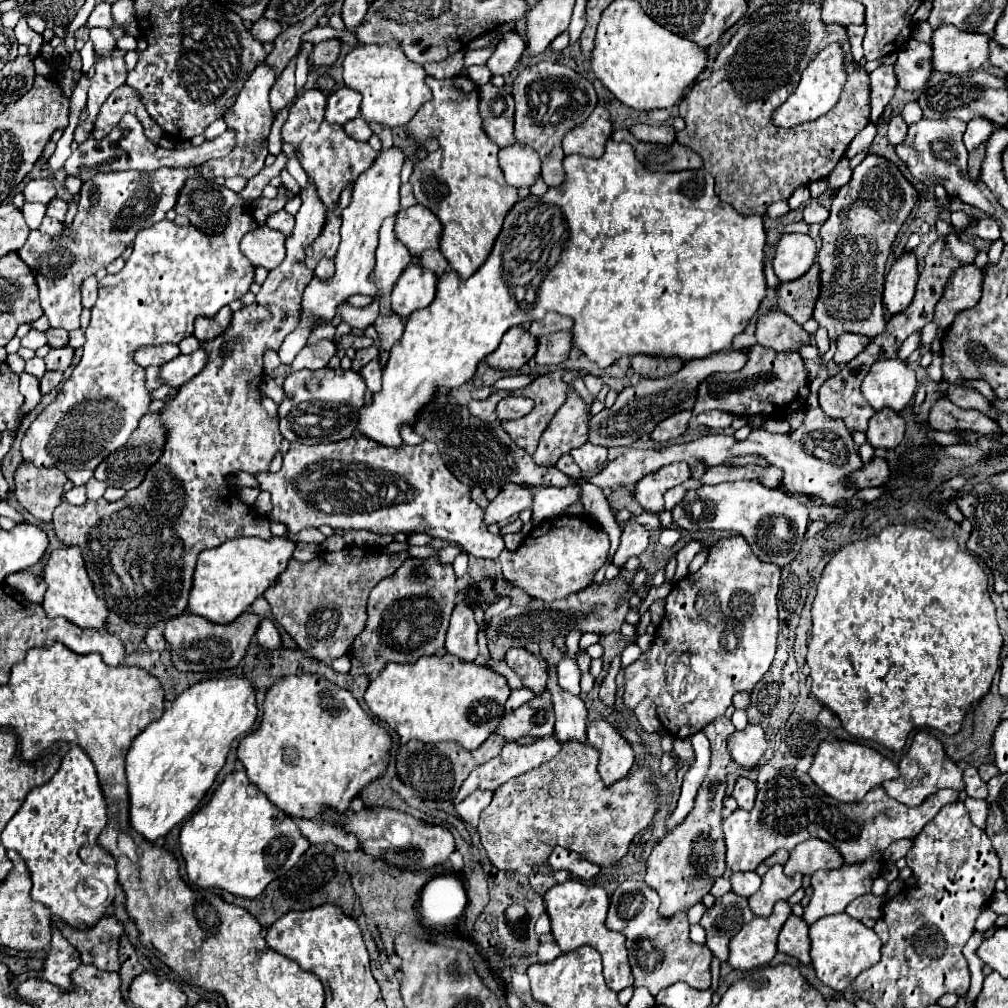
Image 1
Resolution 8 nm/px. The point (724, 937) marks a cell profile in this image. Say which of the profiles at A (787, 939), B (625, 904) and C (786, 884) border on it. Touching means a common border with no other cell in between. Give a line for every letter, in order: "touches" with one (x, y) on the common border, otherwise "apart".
A: apart
B: touches (709, 950)
C: touches (750, 908)

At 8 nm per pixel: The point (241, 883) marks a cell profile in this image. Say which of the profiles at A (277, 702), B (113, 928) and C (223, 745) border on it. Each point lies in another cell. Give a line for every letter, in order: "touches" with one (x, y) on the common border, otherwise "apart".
A: touches (266, 796)
B: apart
C: touches (189, 817)

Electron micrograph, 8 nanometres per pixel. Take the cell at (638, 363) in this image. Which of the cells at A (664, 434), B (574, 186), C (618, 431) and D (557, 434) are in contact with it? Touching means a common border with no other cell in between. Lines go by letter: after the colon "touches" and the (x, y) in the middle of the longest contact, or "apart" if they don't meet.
A: apart
B: touches (659, 356)
C: touches (663, 377)
D: apart

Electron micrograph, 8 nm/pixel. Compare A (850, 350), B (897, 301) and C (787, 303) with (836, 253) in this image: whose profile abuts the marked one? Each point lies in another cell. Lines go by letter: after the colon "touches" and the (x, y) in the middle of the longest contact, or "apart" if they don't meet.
A: touches (854, 332)
B: touches (882, 296)
C: touches (820, 287)

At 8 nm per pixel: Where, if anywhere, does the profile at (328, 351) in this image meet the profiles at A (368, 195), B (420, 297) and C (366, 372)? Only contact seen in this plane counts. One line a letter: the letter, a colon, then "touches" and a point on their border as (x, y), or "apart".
A: touches (298, 354)
B: apart
C: apart

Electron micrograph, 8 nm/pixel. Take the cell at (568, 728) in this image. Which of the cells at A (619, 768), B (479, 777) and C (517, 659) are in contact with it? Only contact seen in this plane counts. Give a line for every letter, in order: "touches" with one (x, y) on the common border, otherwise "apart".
A: touches (585, 733)
B: touches (557, 738)
C: touches (547, 679)

